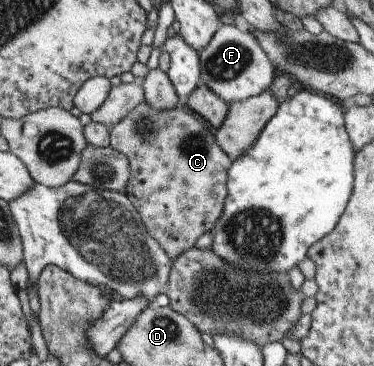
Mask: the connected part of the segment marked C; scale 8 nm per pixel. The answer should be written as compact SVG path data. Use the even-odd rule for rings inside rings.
M138 80L133 83L121 83L118 86L112 86L107 93L105 102L103 102L96 111L93 111L90 114L90 118L91 121L104 124L109 128L110 147L126 156L130 175L128 176L123 195L134 206L134 209L137 211L137 214L139 214L140 221L143 223L145 230L149 233L149 236L152 236L157 241L157 244L159 244L170 260L177 258L177 256L179 256L184 250L193 246L195 244L195 240L197 240L201 234L210 231L213 228L215 221L221 214L227 194L226 176L231 161L229 160L229 157L216 145L214 142L214 136L212 136L211 132L203 126L201 118L197 118L195 113L191 113L186 107L184 108L181 106L175 106L172 109L164 111L155 110L151 105L148 105L144 101L144 92Z

